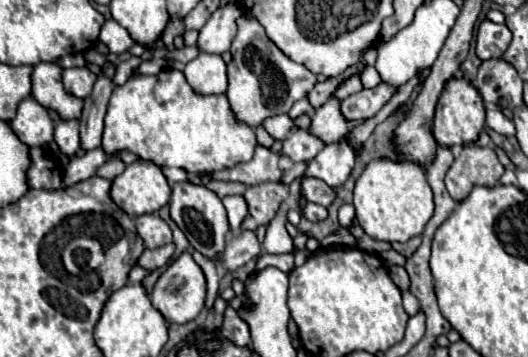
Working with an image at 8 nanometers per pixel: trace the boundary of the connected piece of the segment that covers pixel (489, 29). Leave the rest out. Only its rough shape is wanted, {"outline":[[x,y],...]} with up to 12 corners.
{"outline":[[484,20],[476,34],[480,60],[500,58],[512,34]]}

